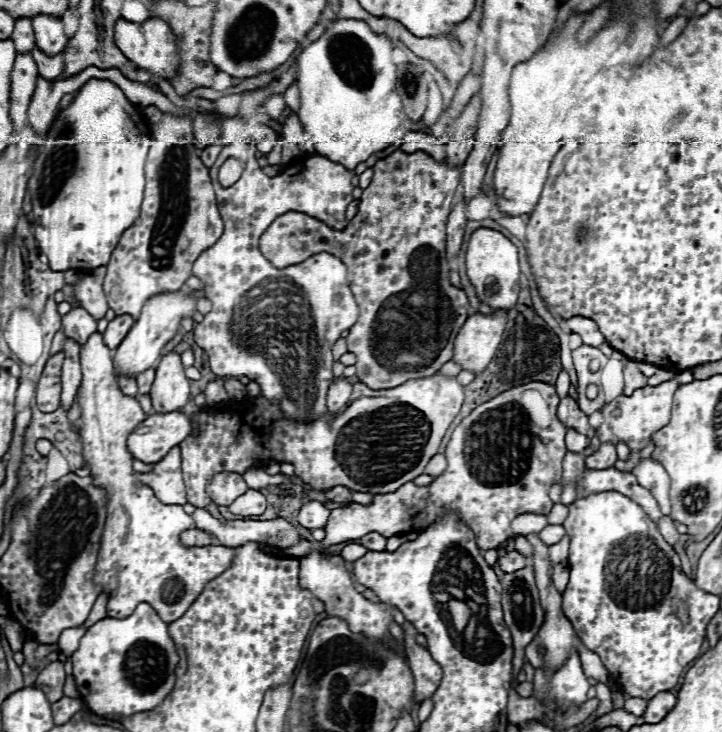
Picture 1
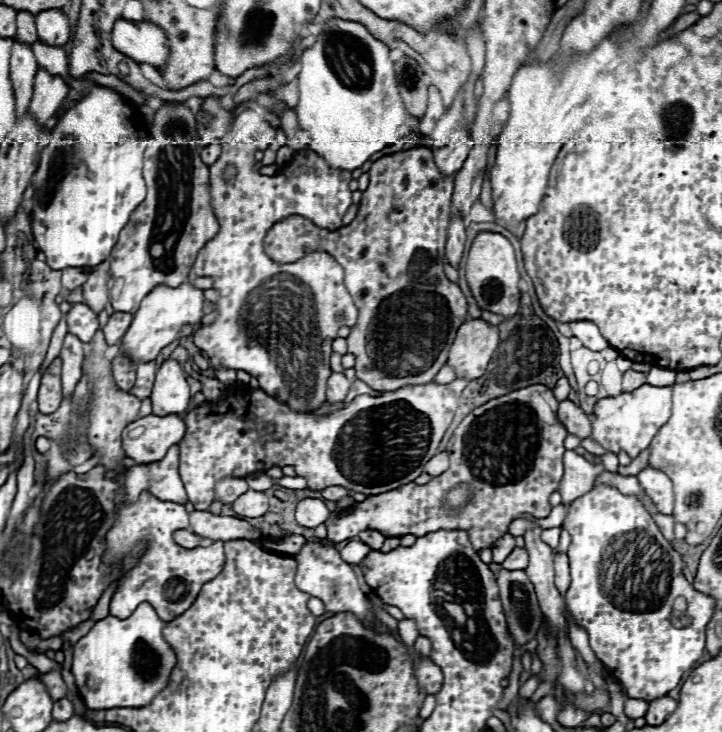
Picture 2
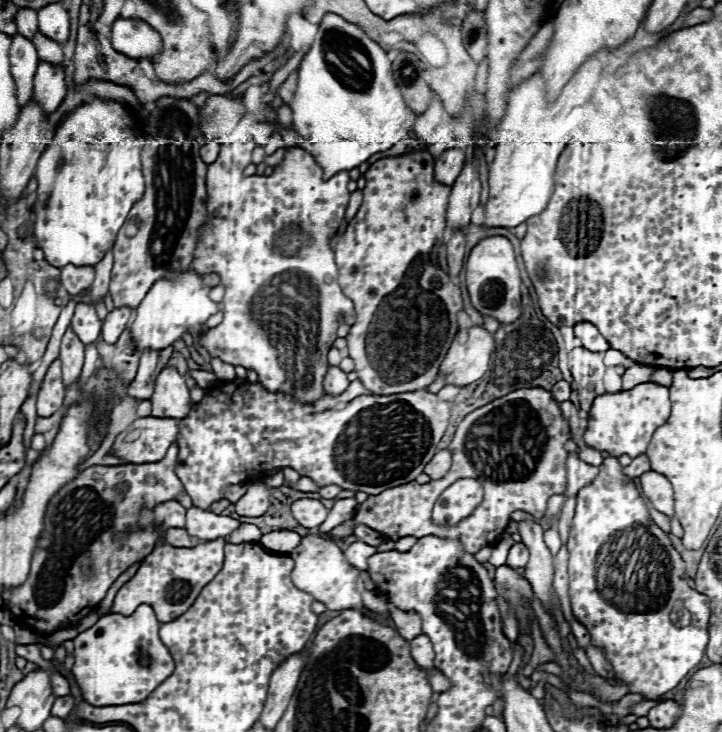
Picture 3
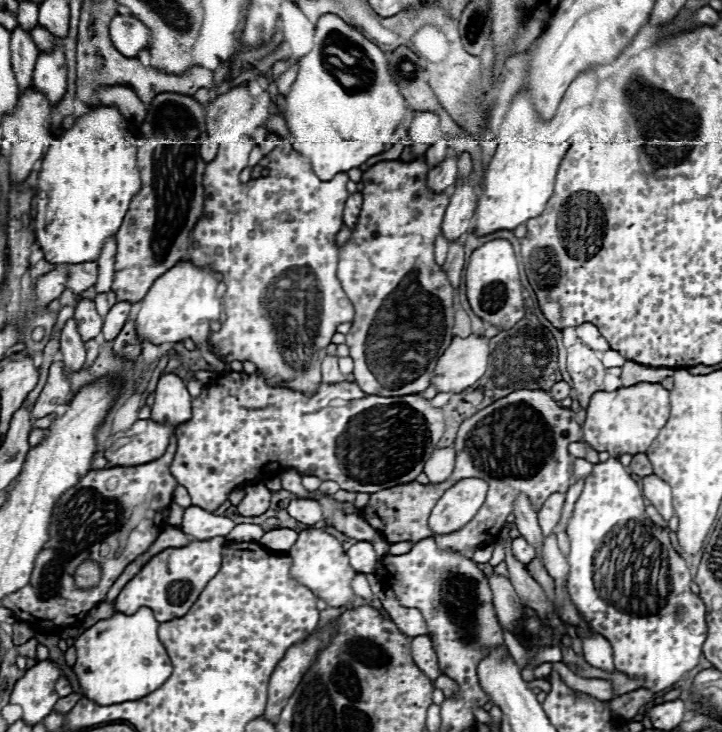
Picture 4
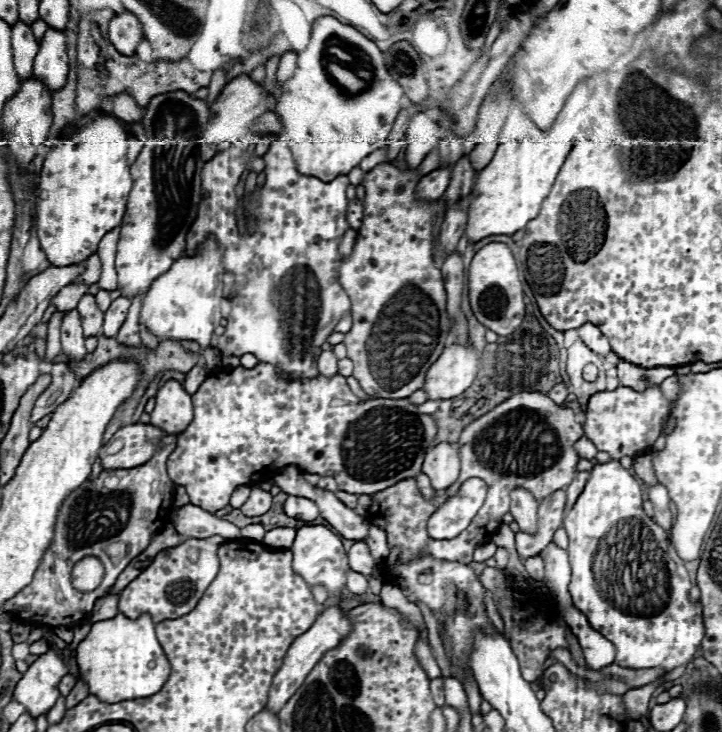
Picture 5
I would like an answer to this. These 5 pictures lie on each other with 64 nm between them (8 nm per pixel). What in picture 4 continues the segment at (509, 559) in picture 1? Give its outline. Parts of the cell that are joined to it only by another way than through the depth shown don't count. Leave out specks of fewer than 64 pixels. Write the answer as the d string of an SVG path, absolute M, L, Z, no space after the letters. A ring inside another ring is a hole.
M522 536L514 538L512 550L514 550L514 556L516 556L522 564L528 564L528 562L534 558L534 546L530 546Z

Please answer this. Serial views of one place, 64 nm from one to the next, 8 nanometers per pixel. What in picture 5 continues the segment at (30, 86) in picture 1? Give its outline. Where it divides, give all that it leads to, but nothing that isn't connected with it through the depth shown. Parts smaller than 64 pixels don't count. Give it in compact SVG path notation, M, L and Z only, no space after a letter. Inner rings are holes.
M16 22L12 26L12 50L14 50L14 66L20 80L26 80L32 74L34 56L38 52L38 40L32 34L32 28L24 22Z

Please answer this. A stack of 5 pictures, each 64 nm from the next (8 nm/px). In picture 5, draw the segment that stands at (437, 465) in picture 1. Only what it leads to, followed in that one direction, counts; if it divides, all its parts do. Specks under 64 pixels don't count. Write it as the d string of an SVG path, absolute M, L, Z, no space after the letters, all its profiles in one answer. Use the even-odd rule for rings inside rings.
M440 442L438 446L426 450L422 472L432 480L432 486L436 490L444 490L450 484L454 484L460 474L458 446Z

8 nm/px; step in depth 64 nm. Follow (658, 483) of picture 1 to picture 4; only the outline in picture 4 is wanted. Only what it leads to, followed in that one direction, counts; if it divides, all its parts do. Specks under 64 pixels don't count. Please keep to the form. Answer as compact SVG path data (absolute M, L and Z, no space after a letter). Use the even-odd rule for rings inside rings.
M646 476L644 478L644 496L658 508L660 516L664 518L664 522L668 522L674 514L672 510L672 492L670 492L670 486L660 480L658 476Z

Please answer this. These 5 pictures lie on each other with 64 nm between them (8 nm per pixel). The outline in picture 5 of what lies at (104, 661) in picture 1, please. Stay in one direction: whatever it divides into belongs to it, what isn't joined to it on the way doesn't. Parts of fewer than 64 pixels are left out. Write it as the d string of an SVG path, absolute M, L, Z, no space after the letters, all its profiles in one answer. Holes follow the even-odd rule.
M118 614L106 622L94 622L88 636L76 650L80 676L88 682L90 694L102 702L122 702L134 698L148 698L156 694L170 674L170 664L154 634L154 622L148 614L136 620Z

